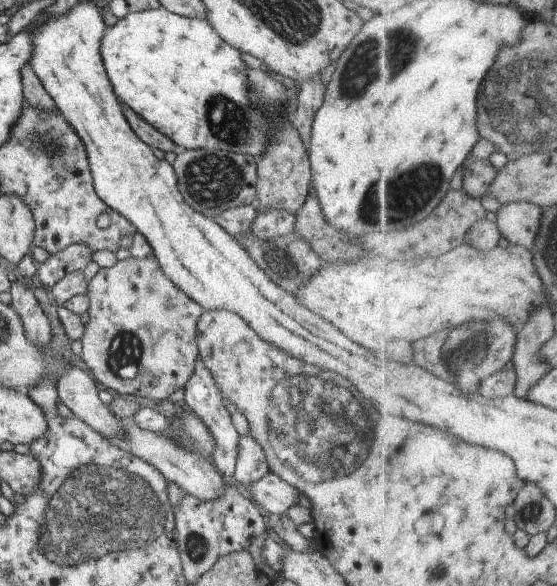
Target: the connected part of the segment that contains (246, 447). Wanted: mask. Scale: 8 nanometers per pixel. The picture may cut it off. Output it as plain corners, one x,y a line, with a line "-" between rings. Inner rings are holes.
249,433
238,435
236,463
232,477
247,486
261,478
268,470
268,462
259,443

